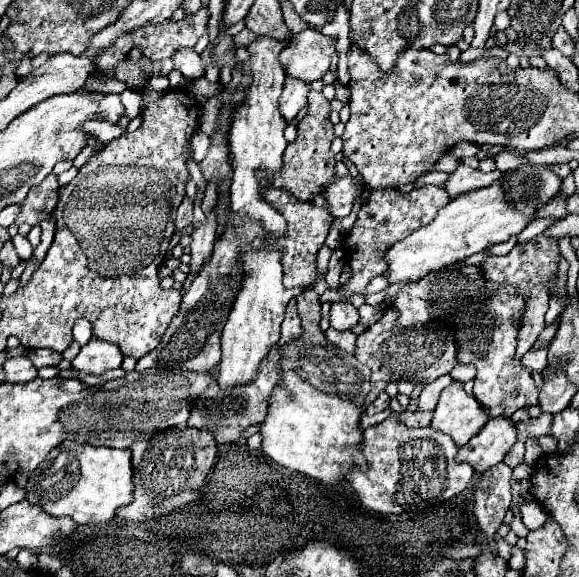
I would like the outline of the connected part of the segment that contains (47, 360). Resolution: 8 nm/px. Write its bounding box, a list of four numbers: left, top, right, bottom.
[26,348,62,368]

